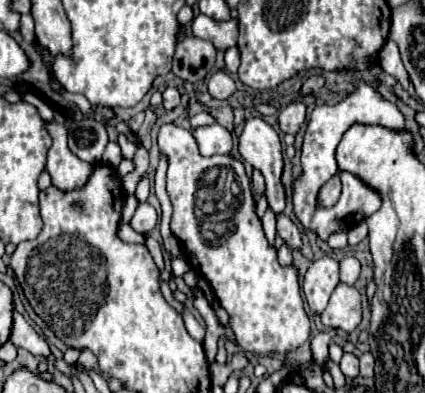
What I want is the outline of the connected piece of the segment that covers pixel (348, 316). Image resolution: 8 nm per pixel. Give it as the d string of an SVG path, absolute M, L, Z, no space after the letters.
M338 284L330 296L326 310L320 316L326 328L340 328L352 332L362 320L358 290L348 284Z

